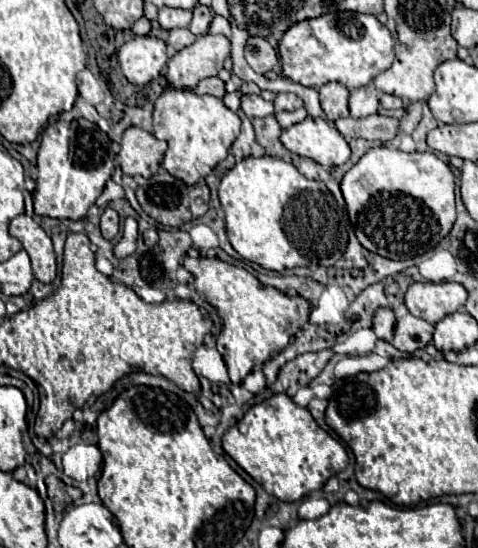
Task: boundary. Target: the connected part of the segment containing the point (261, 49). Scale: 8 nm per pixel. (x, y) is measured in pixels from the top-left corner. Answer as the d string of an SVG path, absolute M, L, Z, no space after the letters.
M248 37L244 57L246 57L248 65L258 75L264 75L264 73L272 71L278 65L278 53L276 53L276 49L266 39L262 39L262 37Z

